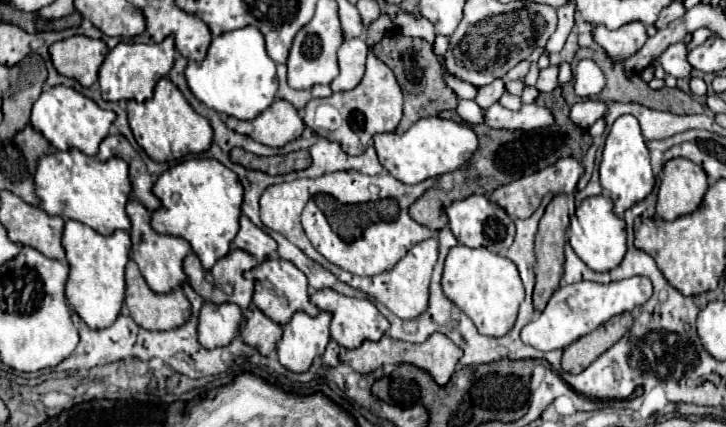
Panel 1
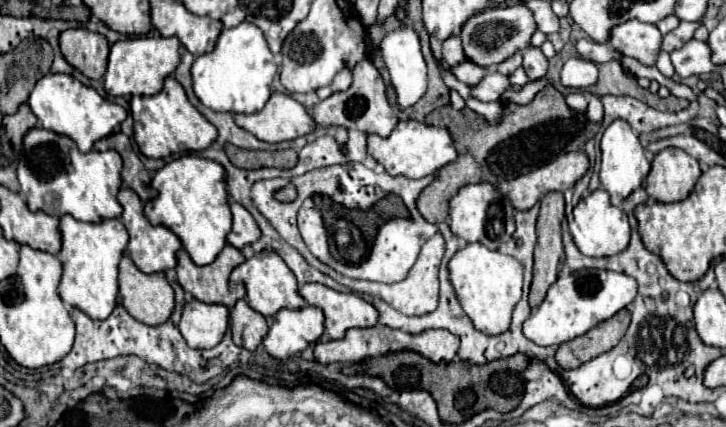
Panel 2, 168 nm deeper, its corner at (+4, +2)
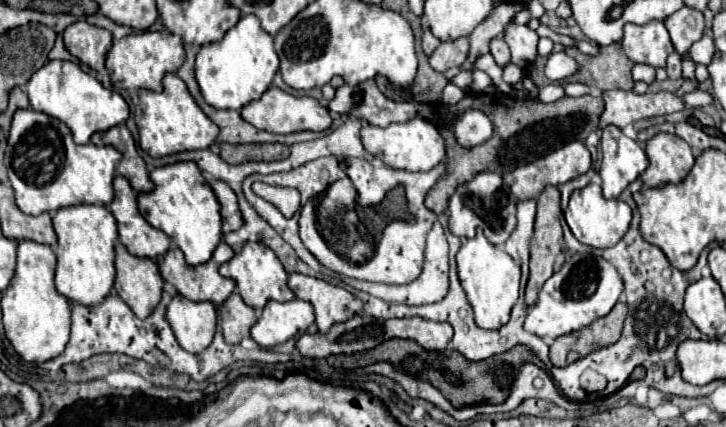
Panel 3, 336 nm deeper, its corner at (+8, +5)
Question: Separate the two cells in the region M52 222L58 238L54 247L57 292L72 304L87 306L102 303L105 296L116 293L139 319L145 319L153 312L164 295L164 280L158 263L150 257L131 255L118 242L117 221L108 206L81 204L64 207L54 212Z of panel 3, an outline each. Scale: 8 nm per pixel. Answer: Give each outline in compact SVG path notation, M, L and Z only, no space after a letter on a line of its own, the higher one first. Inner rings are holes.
M81 204L54 212L53 228L58 242L54 247L56 273L54 282L63 297L80 305L97 305L113 293L116 277L115 245L118 242L117 221L108 206Z
M116 242L114 248L116 277L113 293L119 294L136 317L145 319L164 295L164 280L158 263L150 257L131 255L121 242Z

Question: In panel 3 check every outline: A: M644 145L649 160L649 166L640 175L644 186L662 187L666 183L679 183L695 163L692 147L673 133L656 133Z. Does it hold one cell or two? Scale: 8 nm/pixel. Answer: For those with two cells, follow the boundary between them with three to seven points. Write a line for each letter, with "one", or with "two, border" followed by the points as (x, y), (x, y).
A: one

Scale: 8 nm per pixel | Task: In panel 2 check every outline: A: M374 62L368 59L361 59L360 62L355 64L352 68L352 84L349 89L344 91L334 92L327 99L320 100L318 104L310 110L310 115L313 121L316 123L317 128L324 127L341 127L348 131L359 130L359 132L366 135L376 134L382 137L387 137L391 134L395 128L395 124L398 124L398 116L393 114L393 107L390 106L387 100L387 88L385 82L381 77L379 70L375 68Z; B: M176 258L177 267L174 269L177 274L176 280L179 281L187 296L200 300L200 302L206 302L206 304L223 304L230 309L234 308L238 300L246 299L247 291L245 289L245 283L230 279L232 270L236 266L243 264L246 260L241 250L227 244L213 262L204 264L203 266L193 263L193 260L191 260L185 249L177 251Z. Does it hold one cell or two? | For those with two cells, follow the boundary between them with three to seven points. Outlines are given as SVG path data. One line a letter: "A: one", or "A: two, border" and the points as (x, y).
A: one
B: one

